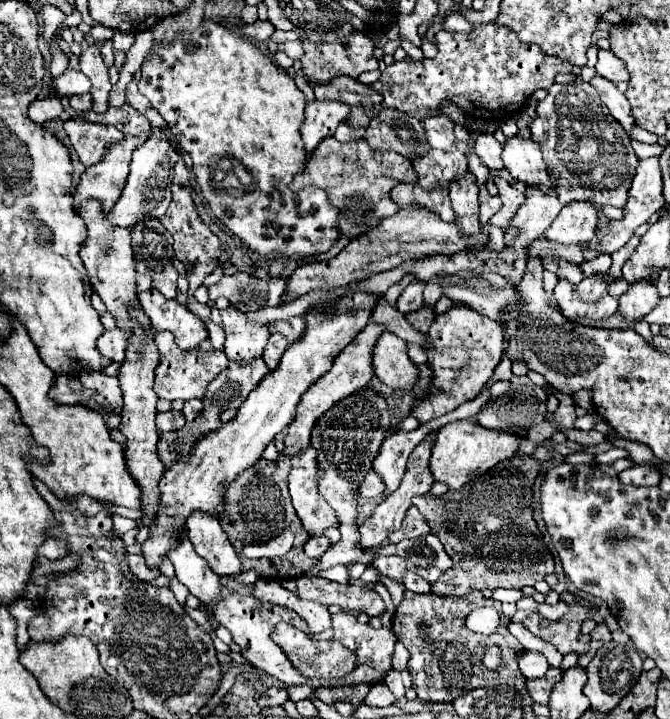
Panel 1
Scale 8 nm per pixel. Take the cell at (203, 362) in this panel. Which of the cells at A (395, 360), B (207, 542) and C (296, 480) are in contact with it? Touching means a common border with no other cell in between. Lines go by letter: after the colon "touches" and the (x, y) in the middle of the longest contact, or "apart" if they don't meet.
A: apart
B: apart
C: apart

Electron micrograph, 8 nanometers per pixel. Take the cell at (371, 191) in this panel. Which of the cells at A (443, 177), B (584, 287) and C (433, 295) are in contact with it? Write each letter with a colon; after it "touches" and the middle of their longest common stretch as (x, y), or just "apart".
A: touches (415, 172)
B: apart
C: apart

